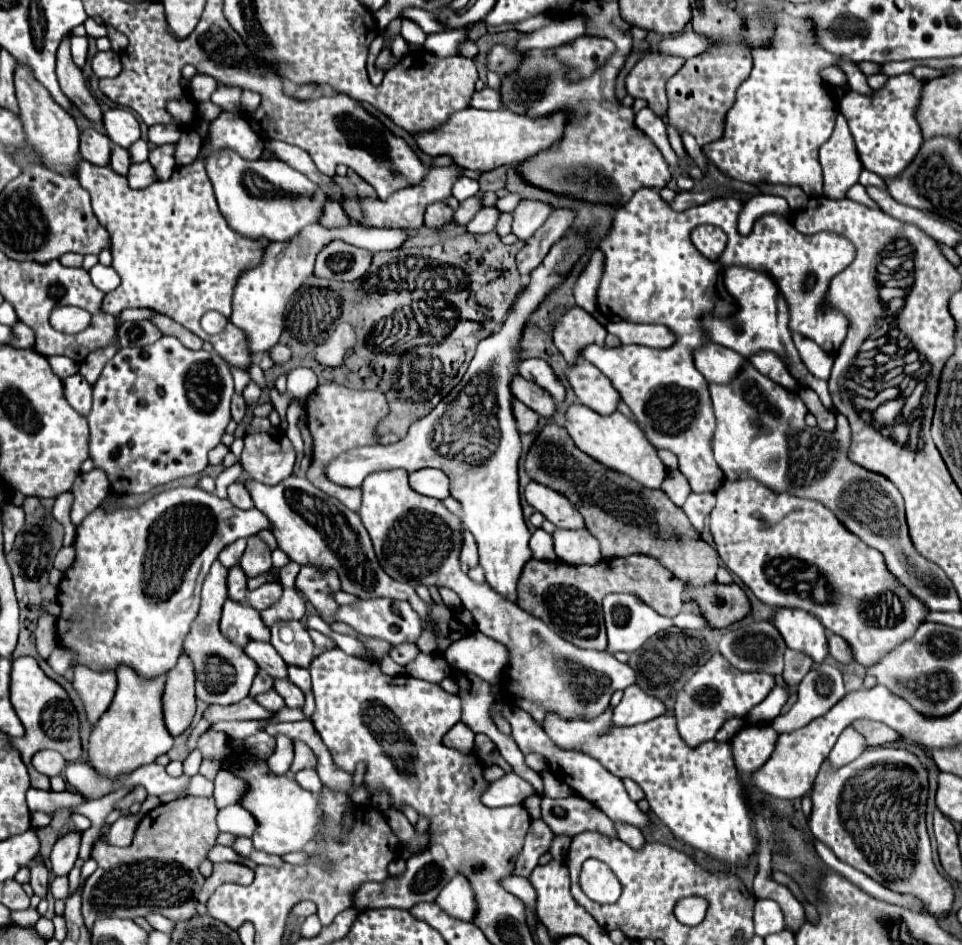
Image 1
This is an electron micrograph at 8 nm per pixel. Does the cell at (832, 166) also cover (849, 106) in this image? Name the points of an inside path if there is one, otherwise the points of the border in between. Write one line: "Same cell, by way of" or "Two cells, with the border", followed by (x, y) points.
Two cells, with the border (839, 112), (846, 118), (859, 158), (863, 164), (863, 169)

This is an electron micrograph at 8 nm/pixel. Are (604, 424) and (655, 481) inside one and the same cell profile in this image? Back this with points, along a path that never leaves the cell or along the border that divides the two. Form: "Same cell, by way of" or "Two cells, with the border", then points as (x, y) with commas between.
Same cell, by way of (608, 424), (631, 463)

